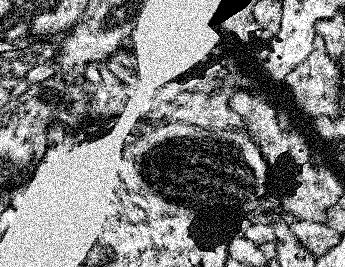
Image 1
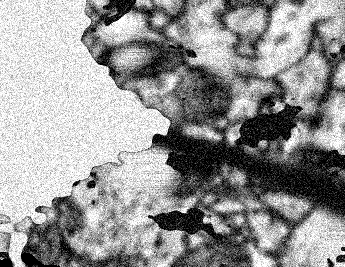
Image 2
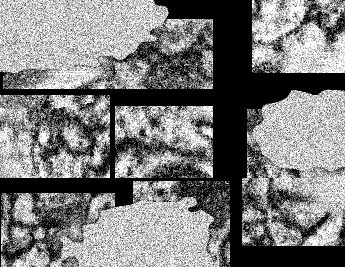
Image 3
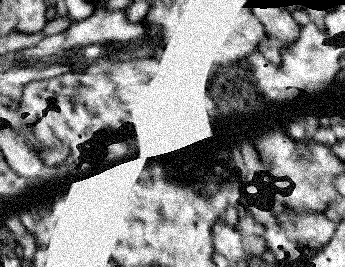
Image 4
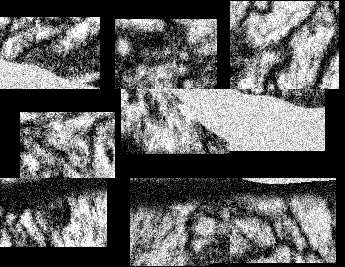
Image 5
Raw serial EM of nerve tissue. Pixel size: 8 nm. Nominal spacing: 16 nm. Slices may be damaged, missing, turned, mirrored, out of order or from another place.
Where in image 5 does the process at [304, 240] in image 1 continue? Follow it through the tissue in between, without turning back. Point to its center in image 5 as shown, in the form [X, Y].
[258, 233]

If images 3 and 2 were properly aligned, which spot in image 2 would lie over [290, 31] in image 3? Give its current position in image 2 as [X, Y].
[290, 65]

